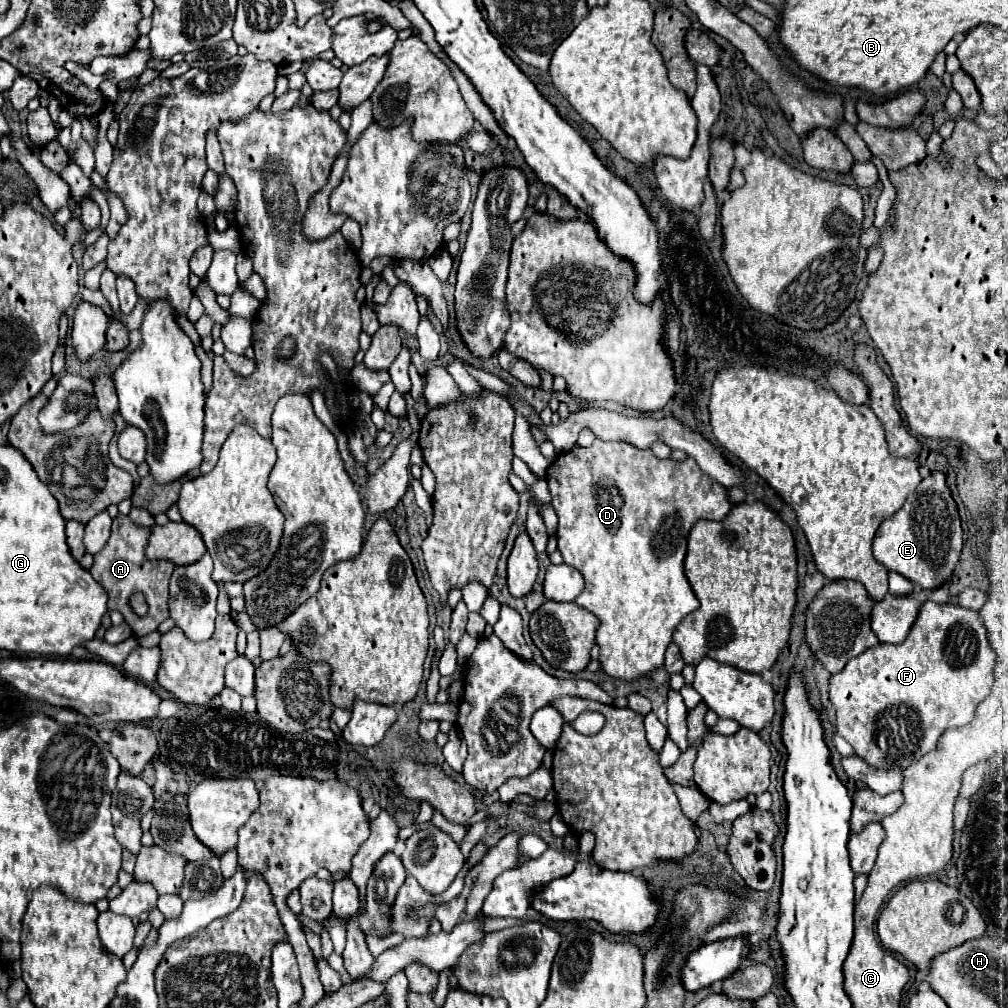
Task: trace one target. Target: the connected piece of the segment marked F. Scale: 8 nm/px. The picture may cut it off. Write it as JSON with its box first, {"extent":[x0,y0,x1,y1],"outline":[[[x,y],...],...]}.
{"extent":[828,601,994,771],"outline":[[[926,601],[922,605],[922,609],[918,613],[918,619],[916,619],[916,623],[914,623],[914,627],[908,633],[904,643],[900,643],[900,645],[880,643],[878,647],[870,647],[862,655],[850,659],[840,673],[834,673],[830,677],[830,681],[828,681],[828,697],[830,697],[830,703],[836,709],[836,731],[854,747],[854,753],[858,757],[862,757],[874,769],[882,767],[882,769],[902,769],[904,771],[910,763],[918,761],[928,751],[932,751],[938,745],[938,739],[946,729],[970,723],[974,719],[974,711],[976,711],[978,703],[982,699],[986,699],[986,695],[990,695],[992,683],[994,683],[994,651],[990,651],[990,641],[986,639],[986,627],[980,621],[980,617],[974,611],[970,611],[970,609],[966,609],[966,607],[958,605],[958,603],[942,603],[942,605],[938,605],[938,603]]]}

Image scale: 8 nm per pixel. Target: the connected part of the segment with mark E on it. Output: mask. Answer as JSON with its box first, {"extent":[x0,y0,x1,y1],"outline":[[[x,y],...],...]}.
{"extent":[872,471,964,589],"outline":[[[932,471],[894,515],[882,519],[882,525],[874,535],[872,551],[876,561],[880,561],[888,571],[904,575],[922,589],[934,589],[952,573],[960,559],[962,543],[964,531],[952,491],[946,485],[946,475],[942,471]]]}

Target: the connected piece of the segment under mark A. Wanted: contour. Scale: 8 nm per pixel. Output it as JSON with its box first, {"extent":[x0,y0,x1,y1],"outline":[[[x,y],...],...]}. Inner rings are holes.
{"extent":[90,515,174,637],"outline":[[[118,515],[112,525],[112,535],[102,551],[94,555],[94,565],[90,569],[92,577],[108,591],[110,611],[120,611],[126,619],[126,623],[132,627],[132,631],[138,637],[144,637],[158,629],[158,625],[170,617],[168,609],[168,597],[170,597],[170,575],[174,571],[174,565],[170,561],[150,561],[146,559],[146,543],[150,539],[150,529],[136,525],[128,515]],[[134,593],[142,593],[148,603],[148,613],[144,617],[136,615],[130,607],[130,597]]]}

